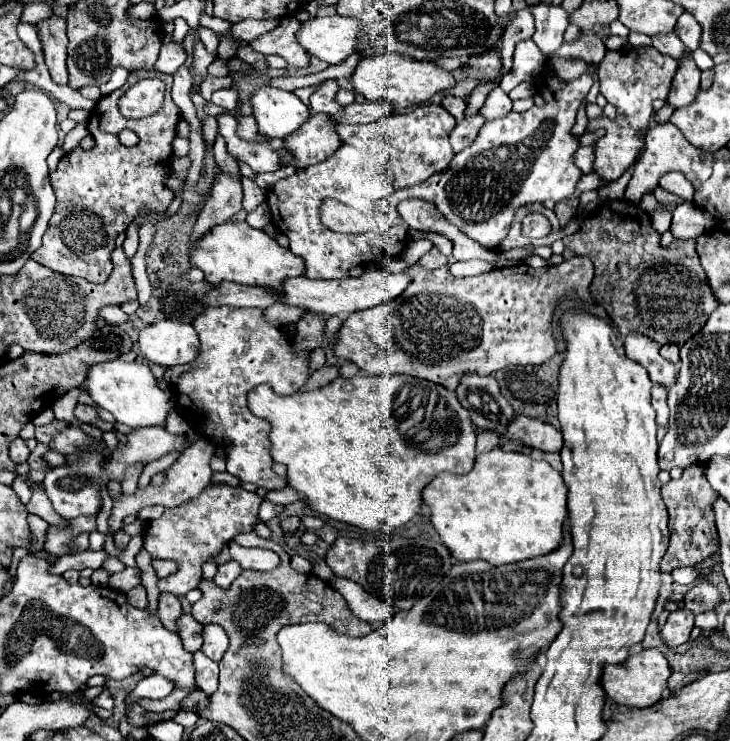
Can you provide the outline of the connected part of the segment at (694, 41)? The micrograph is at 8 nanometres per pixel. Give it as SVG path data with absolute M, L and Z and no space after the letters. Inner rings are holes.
M683 13L675 25L675 33L679 35L679 39L687 45L687 49L695 51L699 47L699 39L701 39L701 25L695 21L695 17L691 13Z

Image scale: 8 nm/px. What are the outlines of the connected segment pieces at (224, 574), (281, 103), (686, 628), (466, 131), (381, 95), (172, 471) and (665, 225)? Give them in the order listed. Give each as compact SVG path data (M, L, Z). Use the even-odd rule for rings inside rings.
M229 561L225 565L219 567L217 575L213 577L213 583L221 589L229 589L229 585L235 581L235 577L241 573L241 567L235 563L235 561Z
M263 85L253 91L249 101L259 131L269 137L287 139L311 117L309 107L291 91Z
M677 611L669 615L667 623L663 625L661 635L669 647L677 647L689 641L691 629L693 629L693 615L689 611Z
M471 115L471 117L465 117L463 121L459 121L451 133L453 151L459 153L467 145L471 145L475 141L475 137L479 135L479 129L483 127L483 123L485 123L485 119L481 115Z
M379 53L373 57L365 57L359 61L353 77L351 77L353 89L359 91L367 101L379 101L387 99L395 105L395 111L411 109L413 105L419 105L427 99L431 99L435 93L449 91L455 87L455 75L447 69L441 69L431 59L413 59L399 53Z
M199 439L197 443L193 443L189 449L185 449L181 453L181 457L167 469L163 471L165 481L155 487L155 485L147 485L147 487L137 487L133 495L121 495L113 501L113 511L109 515L109 533L115 533L123 527L123 517L127 515L139 515L139 511L147 505L163 505L163 507L179 507L185 501L191 501L193 497L197 497L209 483L211 483L211 467L209 467L209 459L213 457L215 447L207 441L207 439Z
M657 211L651 221L653 221L655 229L657 229L659 235L661 235L661 233L665 233L665 231L669 229L669 225L671 225L671 213L667 213L667 211Z

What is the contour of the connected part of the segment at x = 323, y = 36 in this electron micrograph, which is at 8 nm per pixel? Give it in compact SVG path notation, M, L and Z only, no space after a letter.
M341 15L315 17L303 23L297 39L309 55L339 65L359 49L359 21Z

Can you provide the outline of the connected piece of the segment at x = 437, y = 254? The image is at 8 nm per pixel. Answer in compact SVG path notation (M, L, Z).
M431 249L419 259L419 265L427 267L427 269L437 269L437 267L441 267L445 263L447 263L447 257L439 249Z

